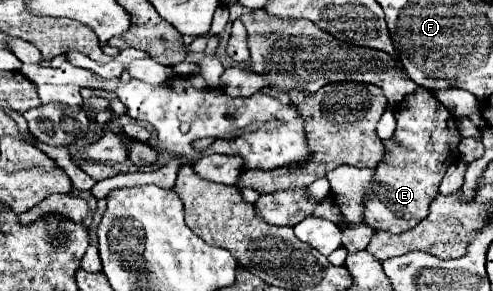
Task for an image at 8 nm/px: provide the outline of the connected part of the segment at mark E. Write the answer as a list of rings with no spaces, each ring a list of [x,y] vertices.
[[[417,89],[411,99],[401,103],[395,113],[397,129],[391,139],[385,141],[387,155],[375,169],[375,183],[367,191],[367,225],[373,229],[385,229],[403,233],[415,227],[429,213],[429,203],[439,195],[439,183],[447,167],[459,161],[457,143],[461,139],[455,117],[437,101],[427,89]]]

